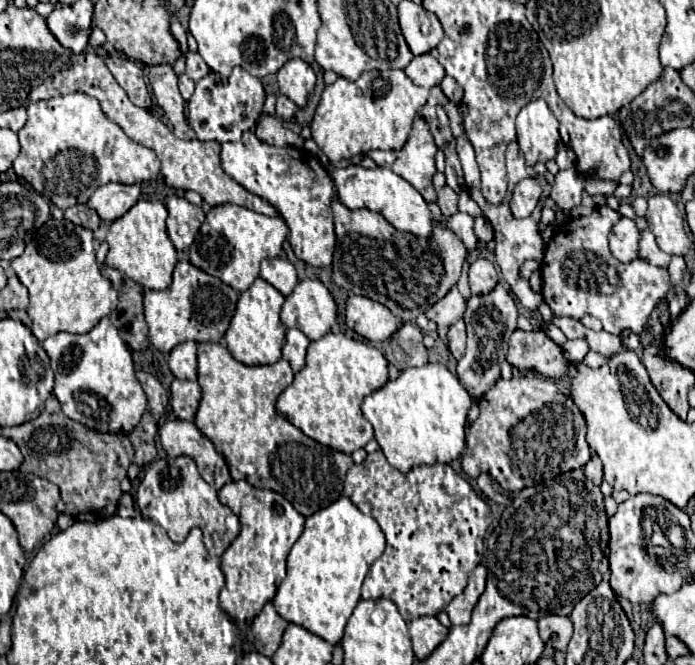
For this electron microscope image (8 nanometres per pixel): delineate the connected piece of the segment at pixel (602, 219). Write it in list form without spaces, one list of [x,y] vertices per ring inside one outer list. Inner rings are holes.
[[[604,205],[594,207],[586,217],[576,217],[558,225],[552,239],[546,243],[540,263],[542,295],[554,313],[574,319],[592,315],[600,319],[604,331],[612,335],[620,335],[622,329],[644,335],[650,313],[670,289],[670,277],[666,267],[654,267],[642,259],[620,263],[612,257],[608,233],[618,219],[620,215]]]

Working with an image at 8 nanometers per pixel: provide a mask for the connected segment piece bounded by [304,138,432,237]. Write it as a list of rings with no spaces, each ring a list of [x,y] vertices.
[[[312,138],[305,140],[304,148],[319,159],[318,161],[329,171],[330,177],[338,189],[340,201],[350,211],[370,209],[370,211],[382,213],[386,217],[386,221],[392,223],[398,231],[408,231],[416,237],[430,237],[432,217],[430,217],[428,205],[422,199],[422,195],[408,181],[404,181],[402,177],[398,177],[396,173],[392,173],[390,169],[384,169],[384,167],[364,169],[360,165],[348,165],[346,169],[330,170],[330,161]]]

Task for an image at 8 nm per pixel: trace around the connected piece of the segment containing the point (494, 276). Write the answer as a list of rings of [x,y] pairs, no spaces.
[[[482,257],[482,259],[476,259],[470,263],[468,283],[470,283],[472,293],[484,295],[484,293],[492,291],[494,285],[498,283],[498,273],[496,273],[494,265],[486,257]]]

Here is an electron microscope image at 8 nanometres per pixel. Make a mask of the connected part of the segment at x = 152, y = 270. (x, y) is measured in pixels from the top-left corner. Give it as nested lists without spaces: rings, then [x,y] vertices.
[[[144,199],[138,201],[126,215],[110,225],[106,237],[110,245],[106,263],[146,289],[166,289],[172,283],[172,271],[178,261],[178,253],[166,231],[166,217],[168,209],[164,203],[152,203]]]

